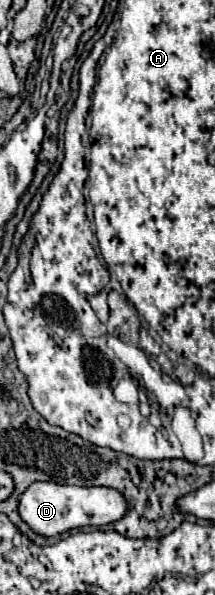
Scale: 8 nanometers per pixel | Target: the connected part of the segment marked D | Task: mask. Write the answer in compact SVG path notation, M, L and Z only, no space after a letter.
M38 482L32 484L22 496L18 504L18 512L22 520L42 536L58 536L72 528L82 526L104 526L116 520L122 520L130 510L130 504L124 494L106 486L78 488L78 486L60 486L56 482Z

